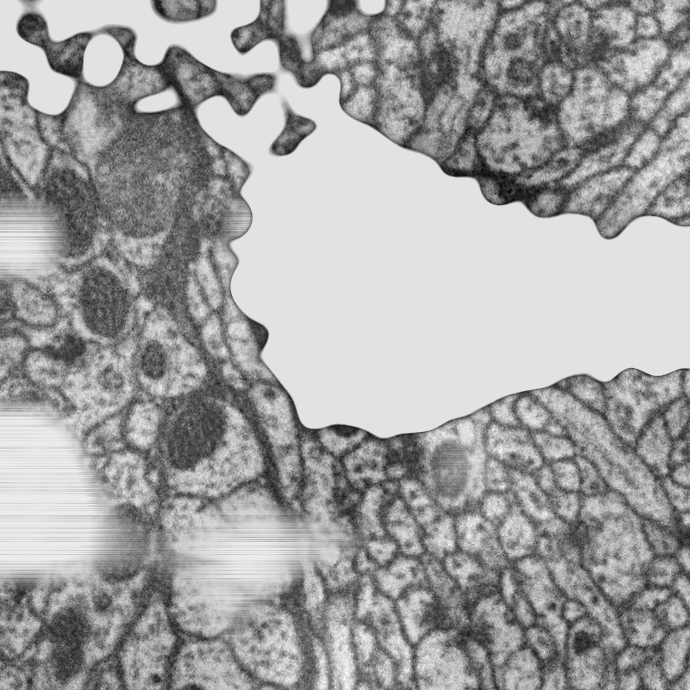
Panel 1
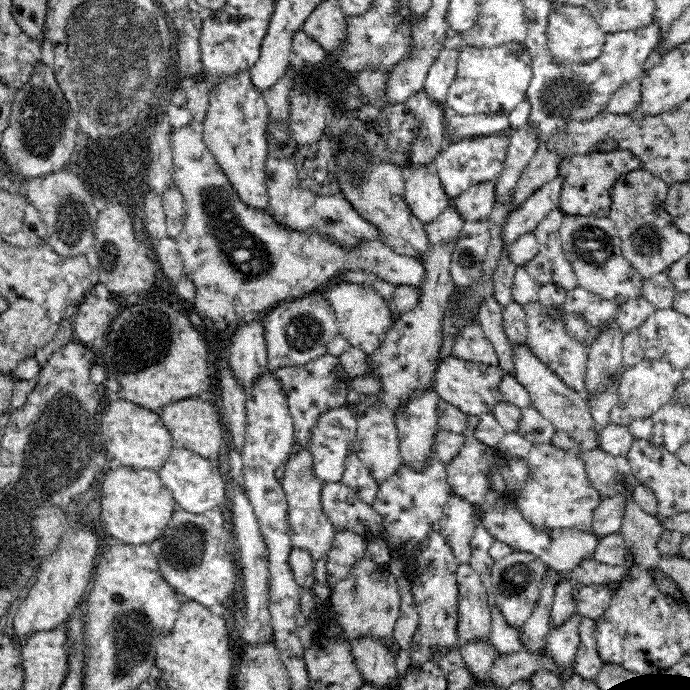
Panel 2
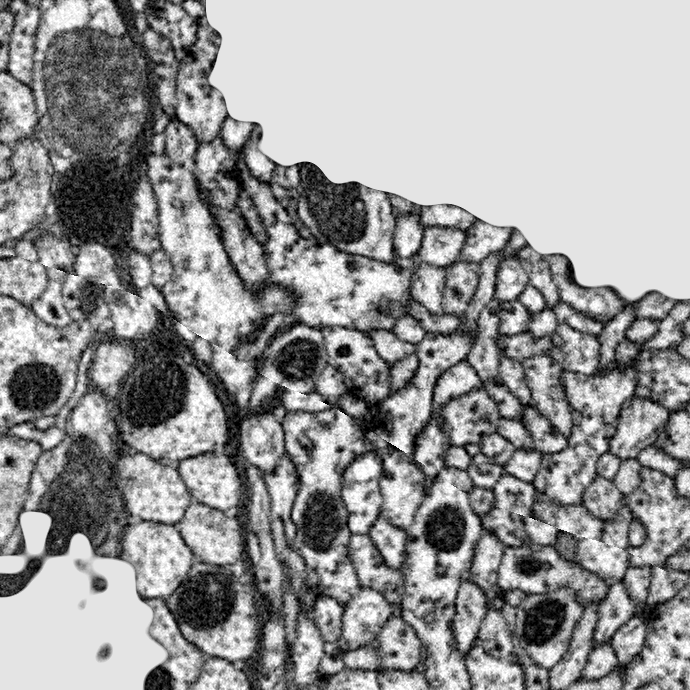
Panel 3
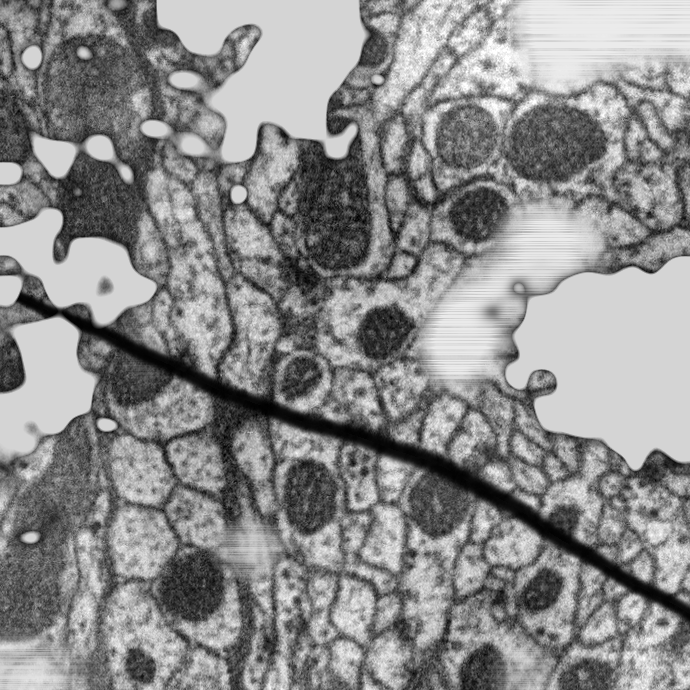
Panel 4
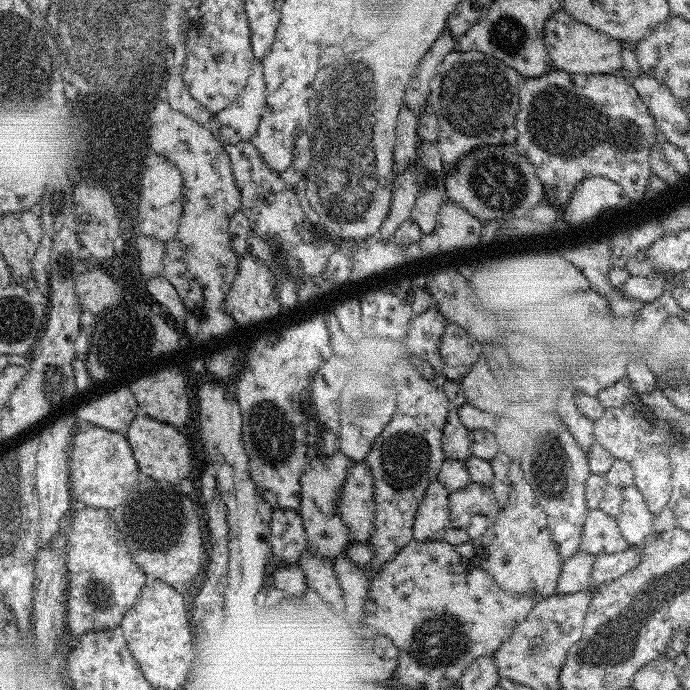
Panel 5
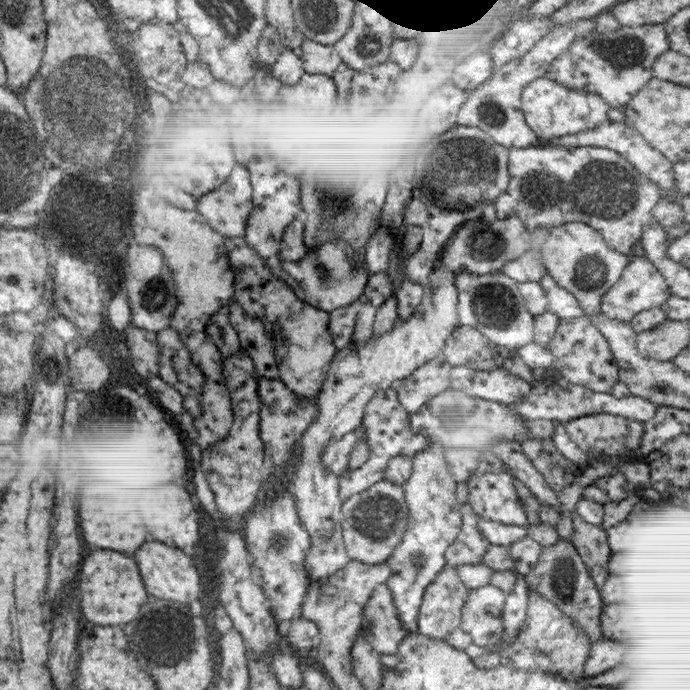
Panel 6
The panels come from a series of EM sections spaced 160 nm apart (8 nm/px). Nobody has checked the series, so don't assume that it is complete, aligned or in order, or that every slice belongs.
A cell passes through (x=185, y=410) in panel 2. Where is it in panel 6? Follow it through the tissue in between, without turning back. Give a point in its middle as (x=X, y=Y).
(x=167, y=510)

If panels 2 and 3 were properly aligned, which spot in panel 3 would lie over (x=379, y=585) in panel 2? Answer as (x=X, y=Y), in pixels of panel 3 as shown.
(x=407, y=632)

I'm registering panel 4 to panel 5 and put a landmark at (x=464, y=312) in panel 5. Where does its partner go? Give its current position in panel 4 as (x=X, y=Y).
(x=474, y=402)

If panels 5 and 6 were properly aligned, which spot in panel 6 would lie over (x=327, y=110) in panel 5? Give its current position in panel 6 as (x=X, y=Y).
(x=318, y=193)

